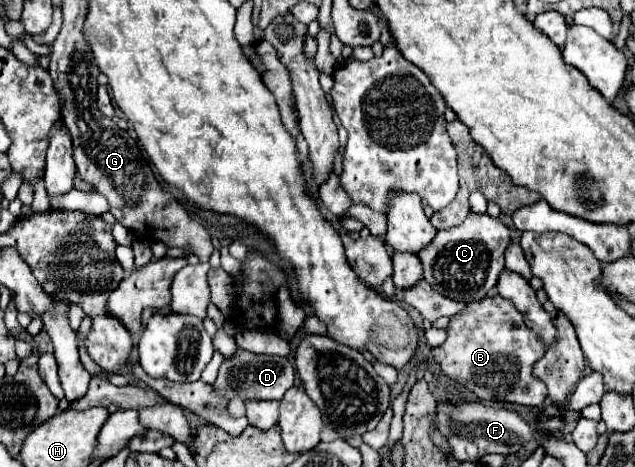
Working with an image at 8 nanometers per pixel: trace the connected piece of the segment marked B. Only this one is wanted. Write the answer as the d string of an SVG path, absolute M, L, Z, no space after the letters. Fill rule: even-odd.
M486 296L480 302L468 304L462 312L452 316L448 324L448 338L442 346L434 348L434 358L444 370L446 376L452 380L464 384L470 388L480 400L502 400L502 402L516 402L524 406L540 406L546 400L546 386L540 380L532 378L532 364L542 358L547 351L547 347L537 334L527 326L522 326L524 316L512 306L512 302L504 300L502 296ZM512 324L518 324L516 330L512 330Z

